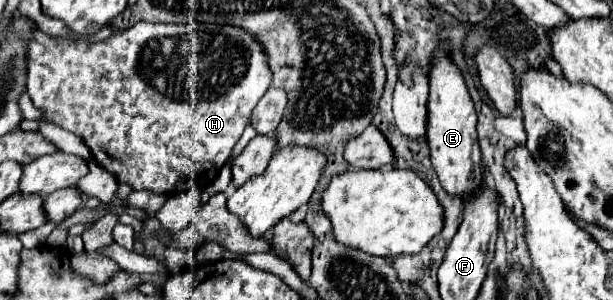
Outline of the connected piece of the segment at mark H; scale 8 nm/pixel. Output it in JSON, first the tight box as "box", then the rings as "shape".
{"box":[28,23,272,195],"shape":[[[146,23],[116,31],[102,43],[60,41],[42,31],[30,41],[28,95],[58,127],[82,137],[94,159],[132,189],[176,195],[210,185],[250,123],[254,105],[270,89],[272,71],[260,39],[234,25]]]}

